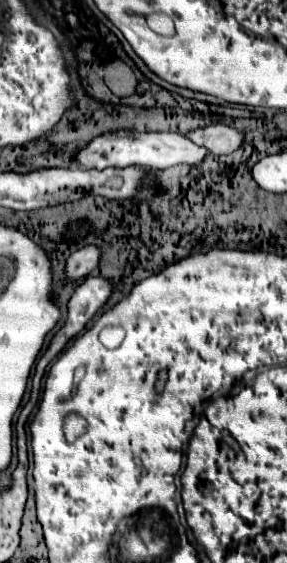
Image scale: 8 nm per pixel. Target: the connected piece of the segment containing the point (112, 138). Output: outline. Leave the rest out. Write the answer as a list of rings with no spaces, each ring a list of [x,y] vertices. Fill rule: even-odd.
[[[115,131],[93,139],[77,155],[77,169],[105,169],[105,167],[127,167],[127,165],[147,165],[153,169],[167,169],[179,163],[197,167],[209,157],[209,149],[193,143],[181,133],[137,133],[137,131]]]

